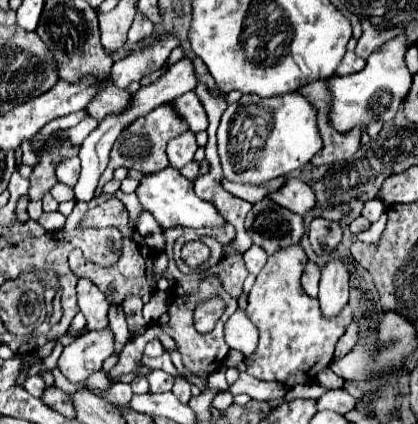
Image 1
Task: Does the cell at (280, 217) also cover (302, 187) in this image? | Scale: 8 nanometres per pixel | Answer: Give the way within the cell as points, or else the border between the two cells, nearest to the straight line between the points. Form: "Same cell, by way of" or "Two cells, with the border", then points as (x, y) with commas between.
Two cells, with the border (265, 199), (274, 201), (276, 204), (304, 217)

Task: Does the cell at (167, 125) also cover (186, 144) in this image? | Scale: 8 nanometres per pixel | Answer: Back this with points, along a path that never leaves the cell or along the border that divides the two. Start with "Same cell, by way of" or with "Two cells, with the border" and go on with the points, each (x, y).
Two cells, with the border (169, 165), (169, 160), (167, 157), (168, 142), (172, 140), (172, 138), (177, 138), (178, 136), (184, 134), (184, 132), (189, 131)

